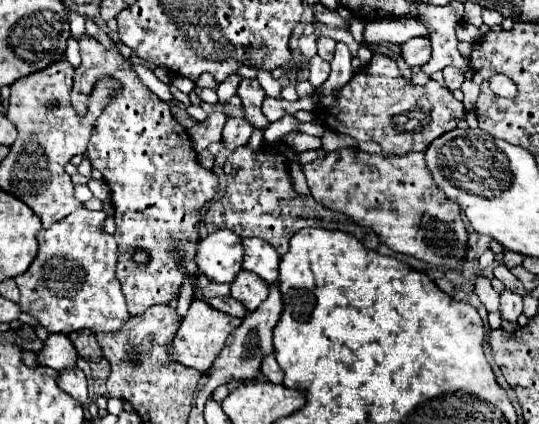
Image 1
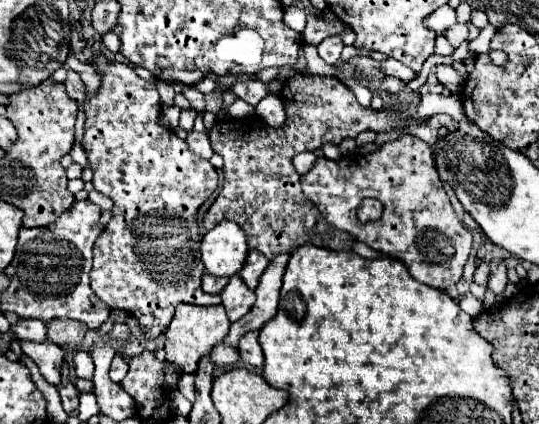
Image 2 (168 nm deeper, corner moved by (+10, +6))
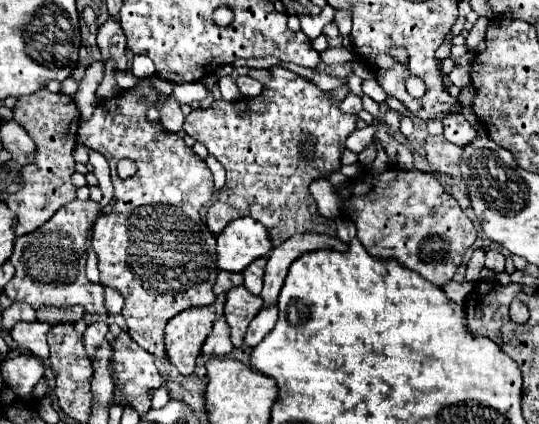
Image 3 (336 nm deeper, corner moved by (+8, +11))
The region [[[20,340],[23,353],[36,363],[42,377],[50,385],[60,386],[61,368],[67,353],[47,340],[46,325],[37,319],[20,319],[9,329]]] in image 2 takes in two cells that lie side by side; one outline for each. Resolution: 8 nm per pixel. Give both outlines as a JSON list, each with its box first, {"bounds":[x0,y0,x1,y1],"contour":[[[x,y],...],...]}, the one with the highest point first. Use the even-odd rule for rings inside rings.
[{"bounds":[9,319,47,342],"contour":[[[20,319],[9,329],[15,339],[41,342],[47,340],[46,325],[37,319]]]},{"bounds":[20,340,67,386],"contour":[[[20,340],[20,347],[23,353],[36,363],[42,377],[50,385],[60,386],[61,368],[64,360],[67,359],[67,353],[58,345],[53,344],[50,340],[41,342]]]}]

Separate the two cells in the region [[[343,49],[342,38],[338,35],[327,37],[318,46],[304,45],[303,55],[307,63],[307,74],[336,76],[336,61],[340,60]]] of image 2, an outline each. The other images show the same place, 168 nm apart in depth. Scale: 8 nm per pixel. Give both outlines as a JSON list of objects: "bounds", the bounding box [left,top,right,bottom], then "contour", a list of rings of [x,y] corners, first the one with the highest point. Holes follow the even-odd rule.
[{"bounds":[317,35,343,65],"contour":[[[338,35],[327,37],[320,45],[317,46],[317,51],[320,58],[324,59],[326,63],[335,65],[336,61],[340,60],[340,53],[343,49],[342,38]]]},{"bounds":[303,45,337,76],"contour":[[[304,45],[303,55],[305,56],[305,62],[307,63],[307,74],[319,74],[324,76],[336,76],[337,68],[335,65],[330,65],[320,58],[320,54],[317,51],[317,46]]]}]

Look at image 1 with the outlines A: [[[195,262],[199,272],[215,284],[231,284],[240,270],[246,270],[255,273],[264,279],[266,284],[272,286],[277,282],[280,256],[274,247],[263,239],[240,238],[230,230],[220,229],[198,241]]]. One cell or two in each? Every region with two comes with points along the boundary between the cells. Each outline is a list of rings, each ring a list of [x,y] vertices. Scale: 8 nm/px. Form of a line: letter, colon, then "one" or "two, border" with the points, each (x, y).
A: two, border (241, 238), (240, 243), (243, 250), (241, 267), (243, 269)

